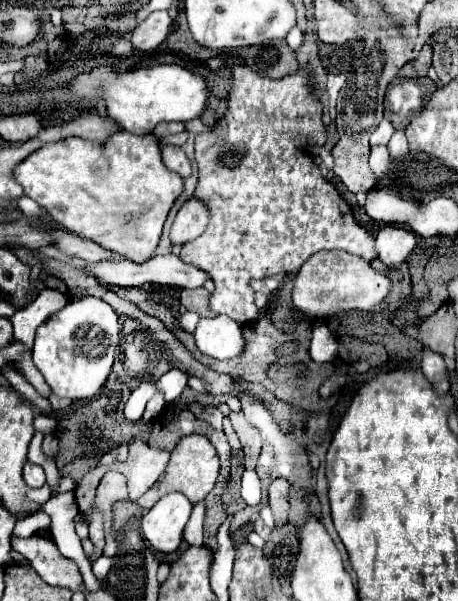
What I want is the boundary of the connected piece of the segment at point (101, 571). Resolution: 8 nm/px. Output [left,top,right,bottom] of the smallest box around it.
[92,555,112,577]

